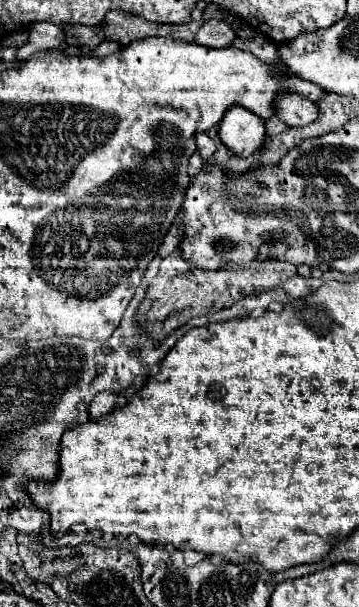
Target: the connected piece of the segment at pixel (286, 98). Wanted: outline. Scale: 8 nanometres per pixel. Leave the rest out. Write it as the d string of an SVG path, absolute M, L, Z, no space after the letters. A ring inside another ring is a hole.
M282 92L274 100L274 114L286 124L286 126L306 126L318 116L318 108L314 102L300 94Z

